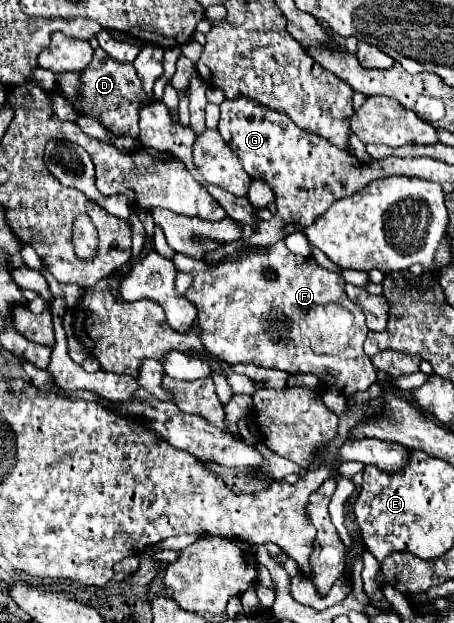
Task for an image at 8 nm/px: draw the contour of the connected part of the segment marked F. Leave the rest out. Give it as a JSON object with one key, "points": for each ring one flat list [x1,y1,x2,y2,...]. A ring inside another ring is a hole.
{"points":[[278,241,278,243,270,245,266,255,240,257,240,259,234,259,230,263,216,265,216,267,212,267,206,273,192,273,192,277,194,277,194,283,186,291,186,297,196,303,196,307,198,307,198,323,200,323,200,329,202,329,202,341,204,341,206,349,212,355,216,355,218,359,222,359,226,363,254,363,254,365,262,365,262,367,276,367,276,369,282,369,286,373,314,373,314,375,320,375,324,379,332,379,334,377,334,387,340,393,344,393,346,397,352,397,358,391,368,391,370,385,376,381,376,371,372,367,372,361,370,361,368,355,364,355,364,339,368,335,368,327,364,323,364,313,360,311,360,307,356,303,352,303,348,299,348,295,344,291,344,279,338,273,332,273,332,271,320,267,312,257,300,257,300,255,290,253,286,249,284,241],[268,271,274,273,274,279,266,277]]}

